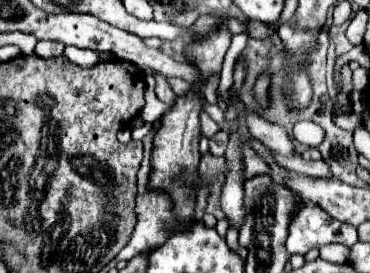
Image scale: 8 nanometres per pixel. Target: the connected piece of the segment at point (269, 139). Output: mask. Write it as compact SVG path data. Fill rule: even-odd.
M250 113L250 115L248 115L248 129L250 129L250 133L252 133L258 141L262 141L268 149L278 151L278 153L282 153L282 155L294 155L294 151L292 151L292 141L290 141L290 137L288 137L288 133L286 133L284 127L272 125L272 123L268 123L266 119Z

